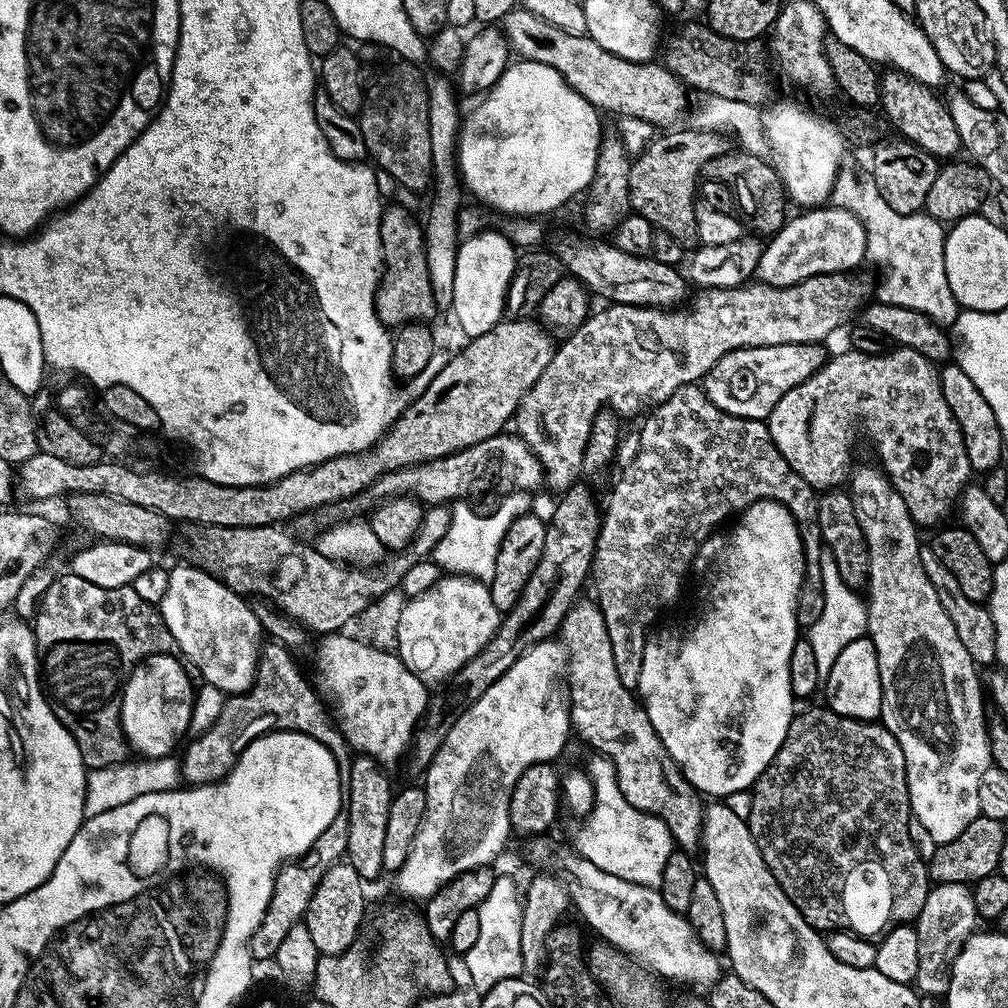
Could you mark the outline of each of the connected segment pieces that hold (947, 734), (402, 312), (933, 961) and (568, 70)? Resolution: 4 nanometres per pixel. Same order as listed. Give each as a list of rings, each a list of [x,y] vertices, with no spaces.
[[[876,466],[853,467],[846,488],[852,497],[854,514],[858,518],[858,526],[862,526],[868,547],[866,635],[874,642],[874,650],[878,654],[878,674],[882,678],[882,710],[878,720],[890,730],[890,734],[894,734],[894,738],[898,738],[902,746],[914,819],[930,830],[930,838],[934,838],[936,845],[945,844],[958,838],[958,834],[962,834],[962,830],[966,830],[966,826],[970,826],[970,822],[980,815],[978,782],[982,782],[982,774],[993,767],[988,720],[984,716],[986,693],[982,687],[982,676],[978,665],[972,661],[970,654],[966,654],[966,646],[962,646],[954,630],[954,622],[950,622],[946,610],[942,610],[934,582],[930,582],[930,578],[926,578],[926,570],[922,570],[922,541],[916,533],[919,532],[918,525],[912,521],[910,510],[906,510],[906,502],[902,502],[898,490],[894,490],[888,477]]]
[[[392,202],[380,214],[380,245],[384,251],[384,263],[380,287],[376,289],[376,317],[385,326],[403,326],[424,322],[427,316],[437,315],[434,290],[430,290],[430,274],[424,253],[424,229],[416,221],[413,209]]]
[[[936,884],[929,887],[928,897],[915,918],[914,927],[918,938],[918,972],[914,981],[915,987],[925,997],[943,997],[948,990],[954,958],[960,953],[960,947],[978,928],[971,887],[966,884]]]
[[[518,6],[502,21],[502,31],[508,40],[509,49],[521,60],[533,60],[542,62],[542,66],[550,66],[562,74],[562,78],[582,98],[586,98],[588,104],[593,104],[601,113],[617,112],[617,117],[627,118],[633,116],[639,120],[650,122],[654,126],[675,125],[676,119],[684,112],[688,100],[684,97],[686,88],[678,77],[667,71],[660,62],[636,63],[627,61],[626,58],[616,57],[609,50],[604,50],[598,42],[591,39],[587,34],[579,36],[574,33],[567,33],[558,26],[551,25],[544,21],[537,14],[528,12],[523,6]]]

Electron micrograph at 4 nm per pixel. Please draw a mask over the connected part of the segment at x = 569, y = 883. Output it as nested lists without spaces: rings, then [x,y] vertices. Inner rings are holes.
[[[578,852],[562,855],[556,870],[573,909],[578,910],[585,922],[600,935],[597,937],[603,943],[622,950],[625,957],[639,962],[665,981],[685,980],[696,987],[693,989],[707,990],[720,980],[722,969],[716,957],[719,955],[700,941],[687,915],[666,906],[659,889],[627,882],[624,878],[609,874]]]

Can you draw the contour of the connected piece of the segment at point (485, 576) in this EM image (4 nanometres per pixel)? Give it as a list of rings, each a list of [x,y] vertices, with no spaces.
[[[517,491],[500,504],[500,509],[493,516],[479,516],[472,506],[456,506],[451,509],[452,521],[438,546],[433,550],[431,559],[448,574],[470,576],[489,585],[494,578],[494,562],[498,558],[500,539],[515,516],[523,516],[529,511],[527,491]]]

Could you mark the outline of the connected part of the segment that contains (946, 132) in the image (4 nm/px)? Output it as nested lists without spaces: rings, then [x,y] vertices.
[[[888,70],[880,78],[879,107],[884,108],[888,120],[897,128],[903,139],[911,140],[922,150],[937,158],[952,158],[955,152],[961,151],[958,130],[954,130],[954,118],[950,118],[945,101],[936,97],[937,93],[903,76],[898,71]]]

